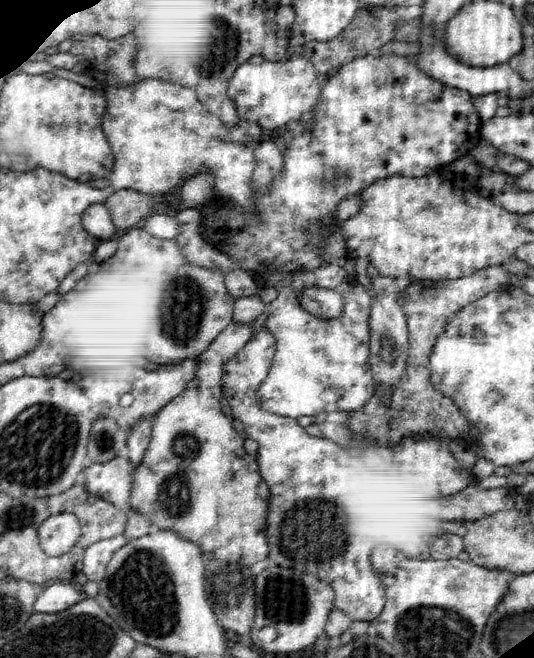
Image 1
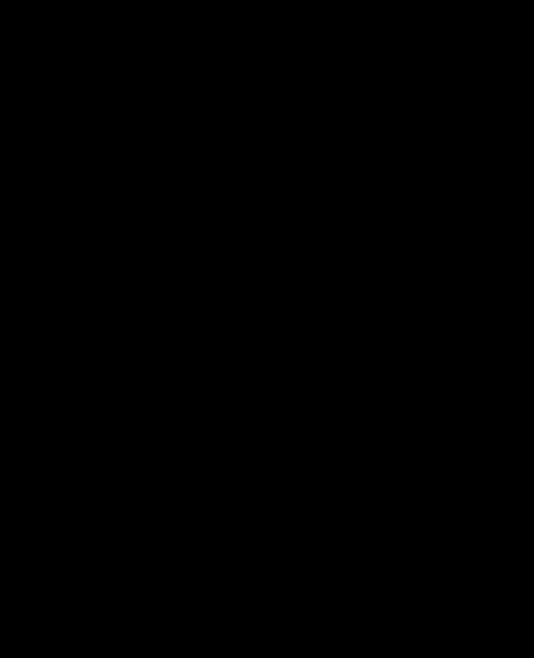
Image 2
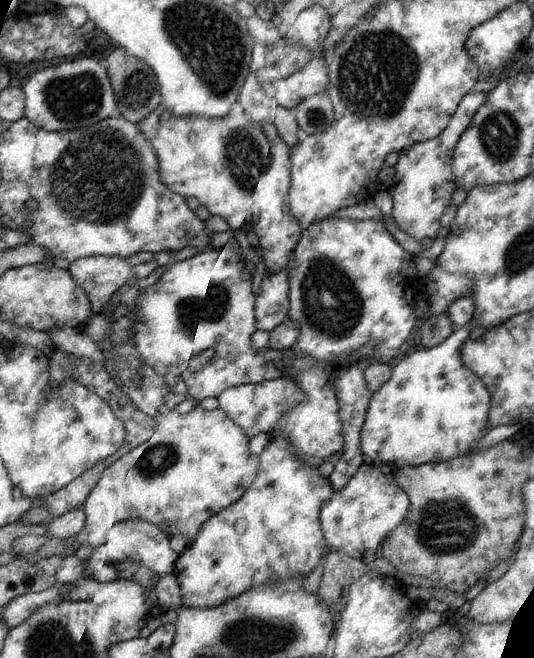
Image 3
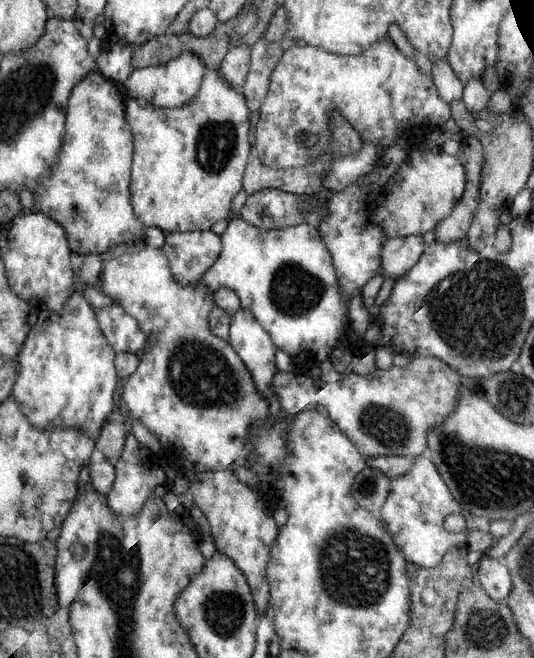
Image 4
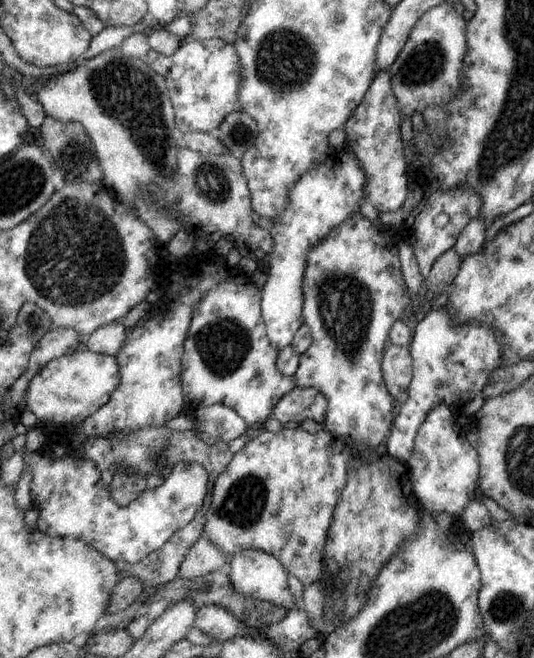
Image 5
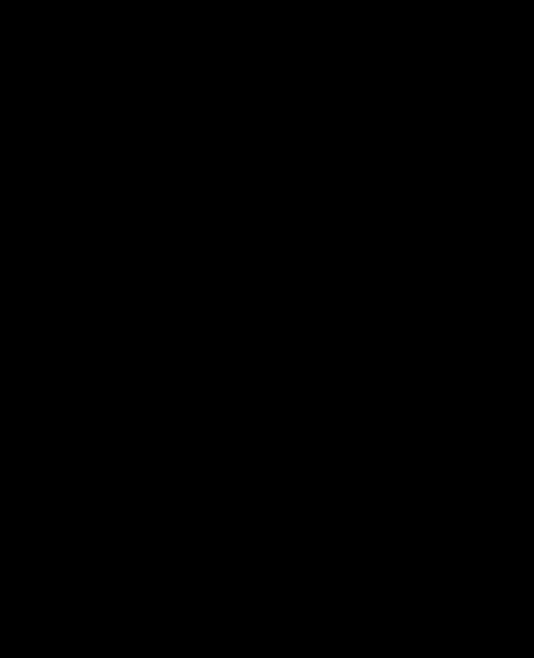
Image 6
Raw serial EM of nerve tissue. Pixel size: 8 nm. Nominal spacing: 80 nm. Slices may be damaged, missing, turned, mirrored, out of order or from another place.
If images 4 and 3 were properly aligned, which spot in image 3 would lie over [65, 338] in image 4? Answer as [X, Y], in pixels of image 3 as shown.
[397, 434]

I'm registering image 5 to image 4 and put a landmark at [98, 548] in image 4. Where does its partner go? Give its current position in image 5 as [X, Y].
[500, 180]

